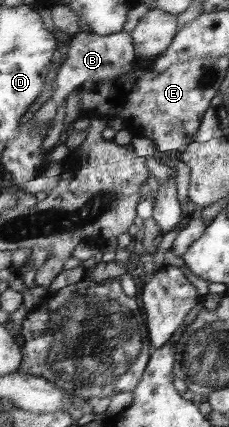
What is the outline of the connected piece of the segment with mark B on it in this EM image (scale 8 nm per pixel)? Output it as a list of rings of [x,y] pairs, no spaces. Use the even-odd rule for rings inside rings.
[[[81,31],[72,37],[70,58],[63,63],[63,67],[57,72],[57,78],[53,82],[55,92],[33,115],[31,125],[43,125],[45,133],[53,127],[53,120],[56,117],[57,107],[66,101],[67,95],[71,91],[78,89],[85,81],[92,81],[99,84],[106,79],[114,79],[117,70],[129,68],[137,62],[135,56],[135,46],[131,33],[117,33],[109,36],[96,35],[95,33]]]

